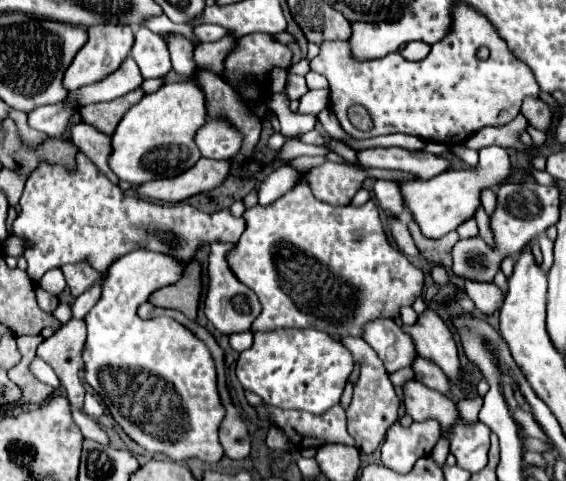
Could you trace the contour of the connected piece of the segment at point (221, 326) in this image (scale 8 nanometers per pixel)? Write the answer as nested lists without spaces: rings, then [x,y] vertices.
[[[213,242],[211,254],[209,254],[209,292],[205,298],[205,316],[209,322],[221,332],[221,334],[235,334],[235,332],[247,332],[253,324],[253,320],[261,314],[261,304],[257,294],[241,284],[233,270],[227,264],[227,254],[235,248],[235,244],[229,242]]]

